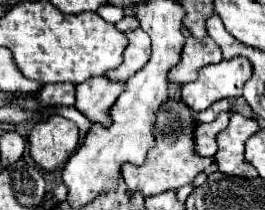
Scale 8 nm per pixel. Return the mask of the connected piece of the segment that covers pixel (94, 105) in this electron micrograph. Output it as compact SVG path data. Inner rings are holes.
M105 75L91 77L77 85L77 103L75 107L93 123L109 125L111 119L107 117L107 111L117 101L119 93L123 91L123 81L107 81Z

